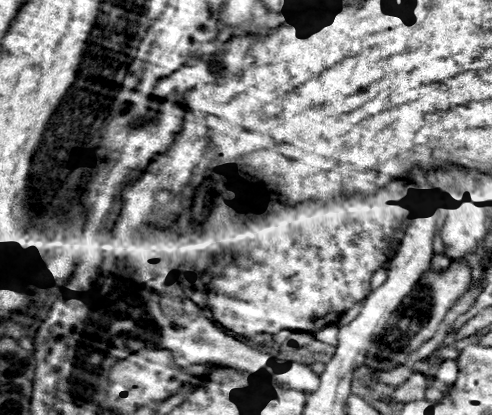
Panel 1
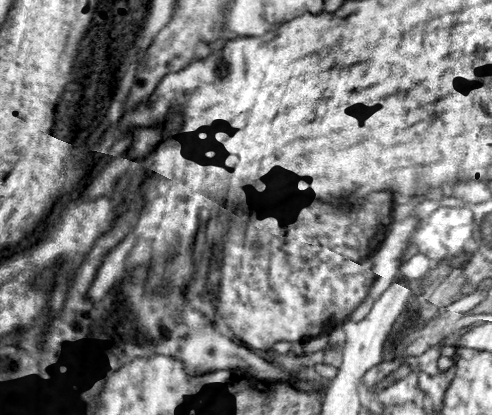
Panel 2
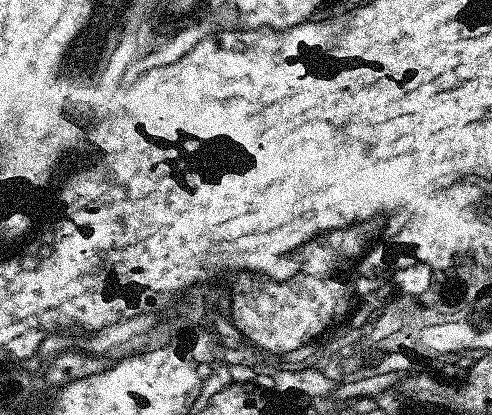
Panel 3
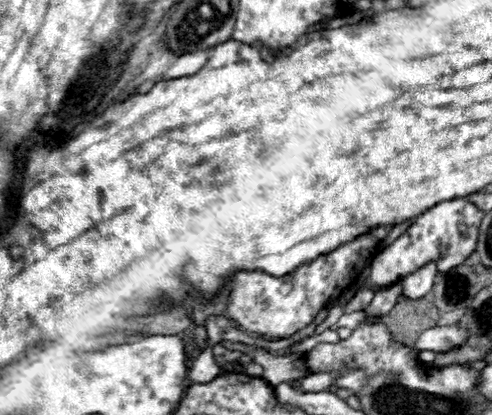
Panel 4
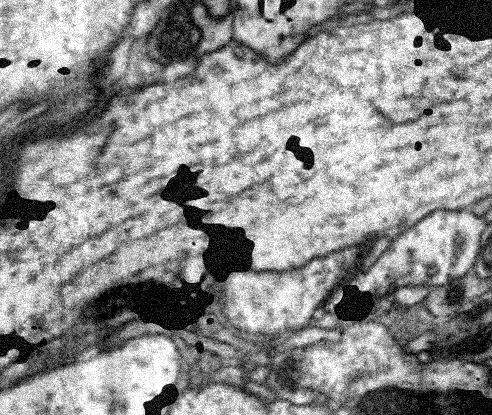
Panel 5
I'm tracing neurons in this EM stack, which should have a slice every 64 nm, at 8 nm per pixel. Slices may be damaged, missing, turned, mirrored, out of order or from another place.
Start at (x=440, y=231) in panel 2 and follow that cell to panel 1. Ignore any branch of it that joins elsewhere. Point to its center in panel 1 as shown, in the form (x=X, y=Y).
(x=467, y=225)

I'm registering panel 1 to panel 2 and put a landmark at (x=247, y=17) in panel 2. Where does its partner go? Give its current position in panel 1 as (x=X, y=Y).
(x=239, y=16)

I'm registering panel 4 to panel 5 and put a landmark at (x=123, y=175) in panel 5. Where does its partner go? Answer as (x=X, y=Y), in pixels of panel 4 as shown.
(x=111, y=178)

